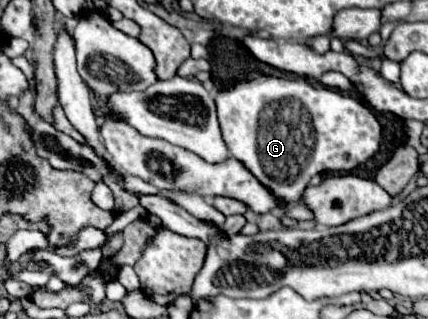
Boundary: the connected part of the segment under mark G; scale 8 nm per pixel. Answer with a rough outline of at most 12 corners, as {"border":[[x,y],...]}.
{"border":[[304,78],[216,94],[222,136],[280,206],[380,148],[370,108]]}

